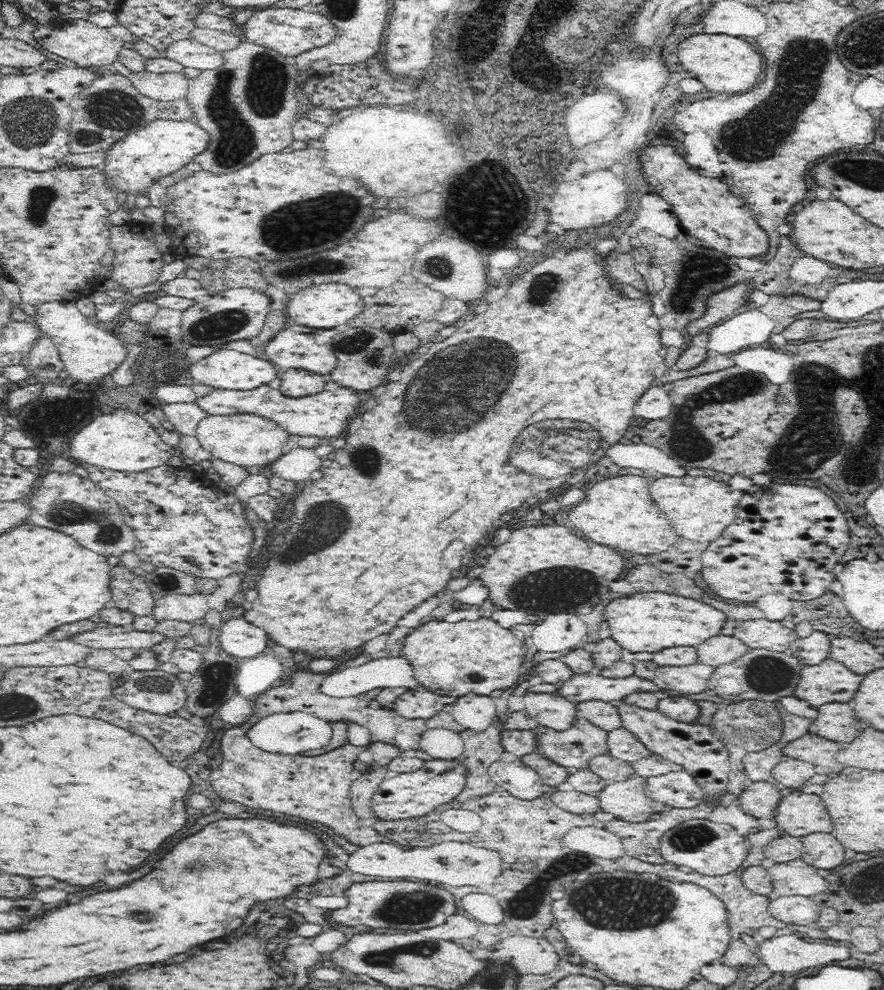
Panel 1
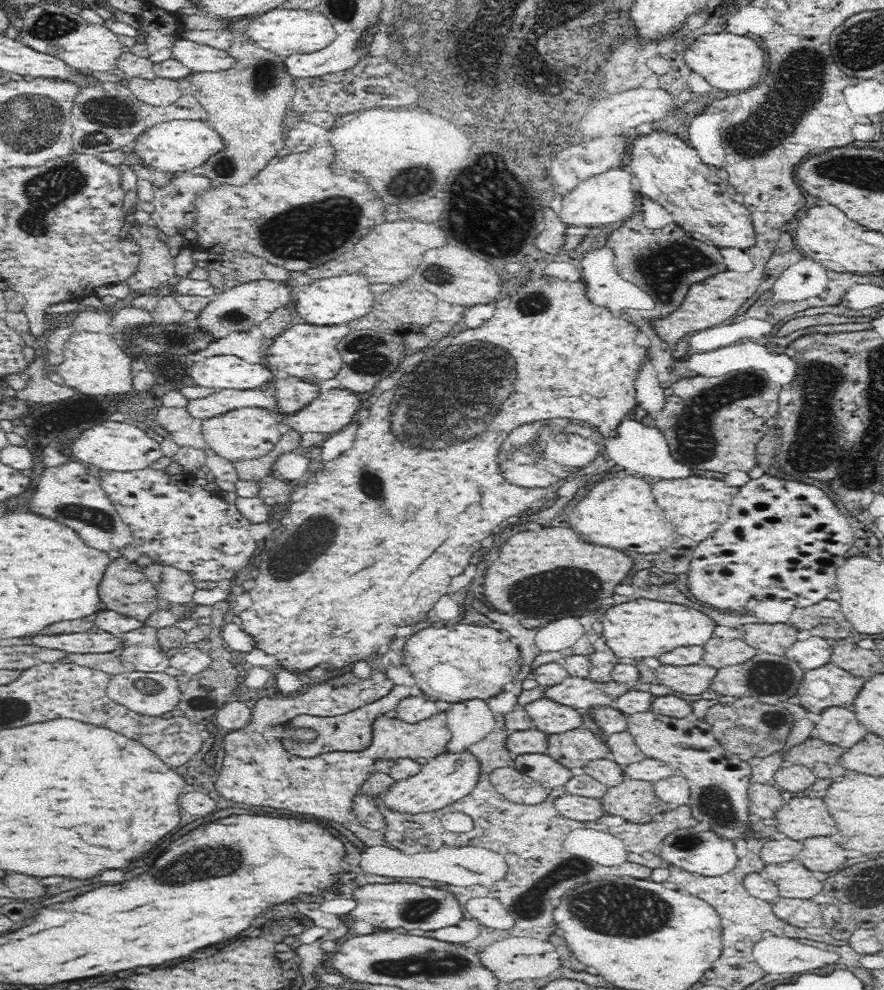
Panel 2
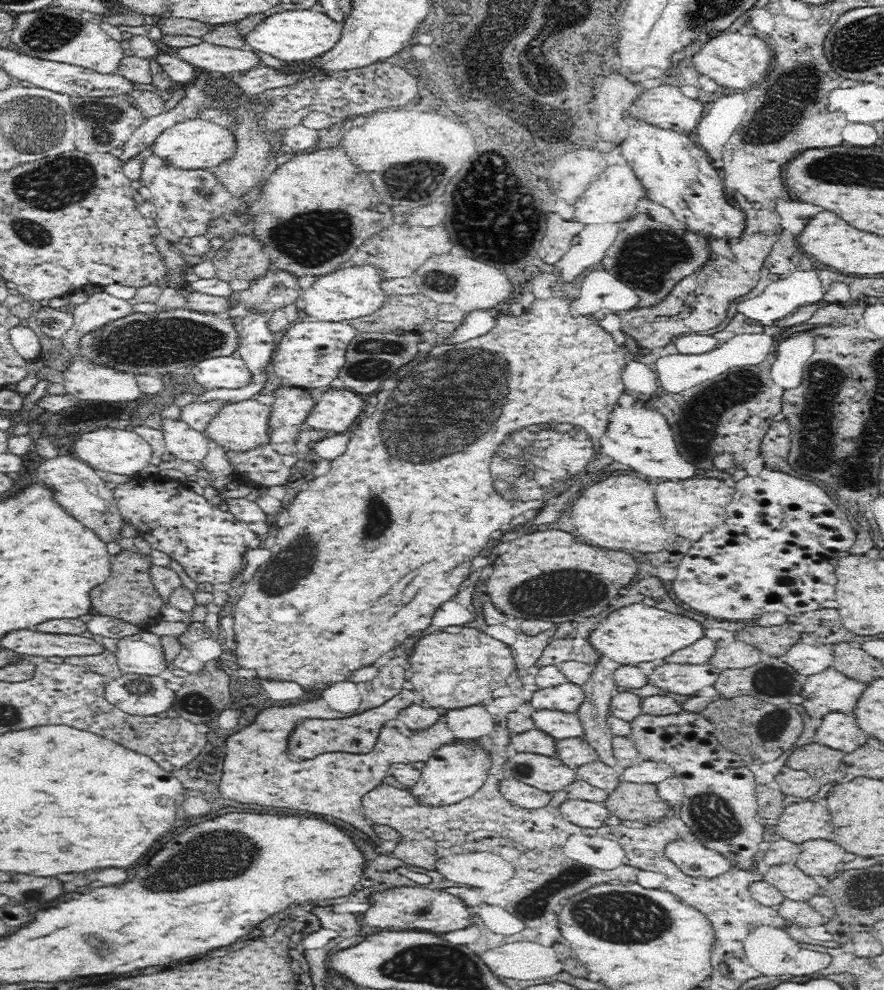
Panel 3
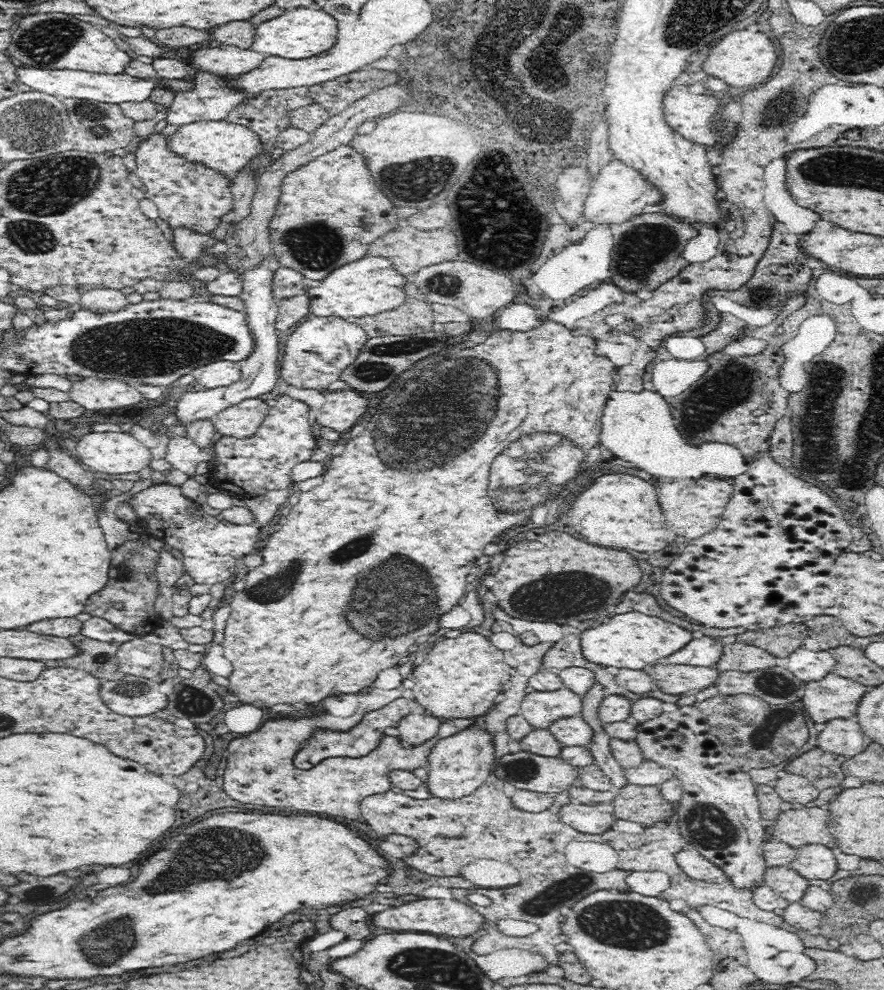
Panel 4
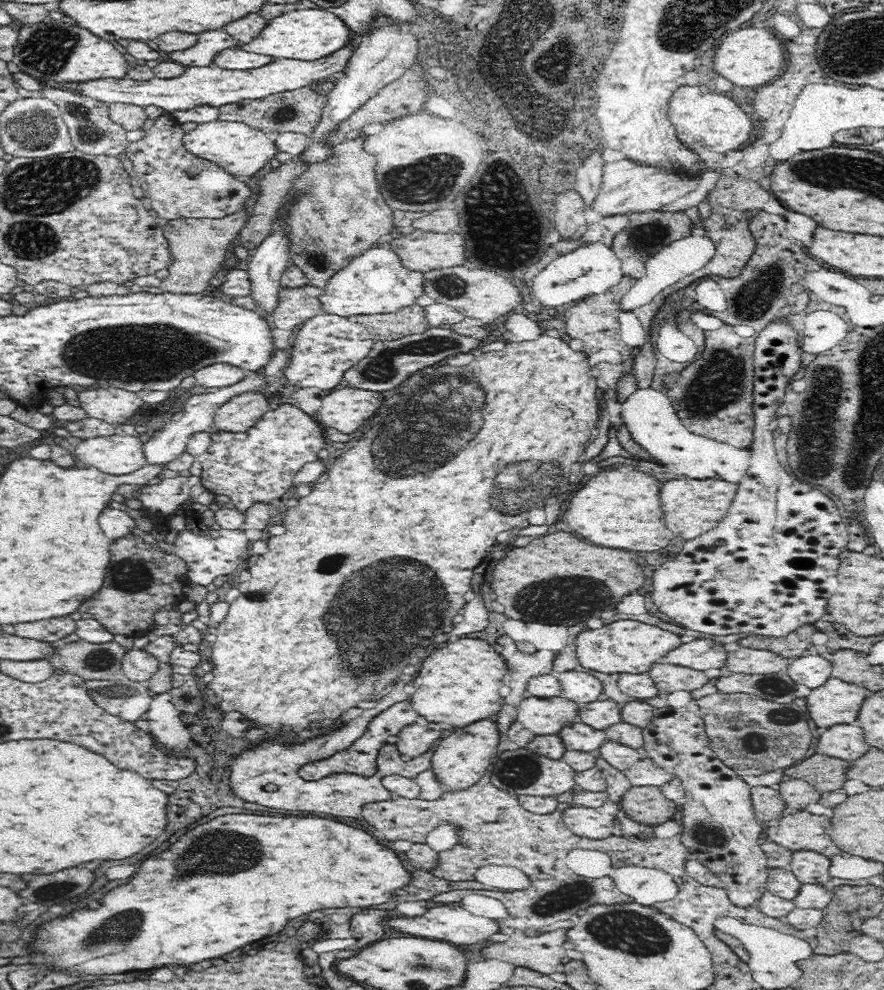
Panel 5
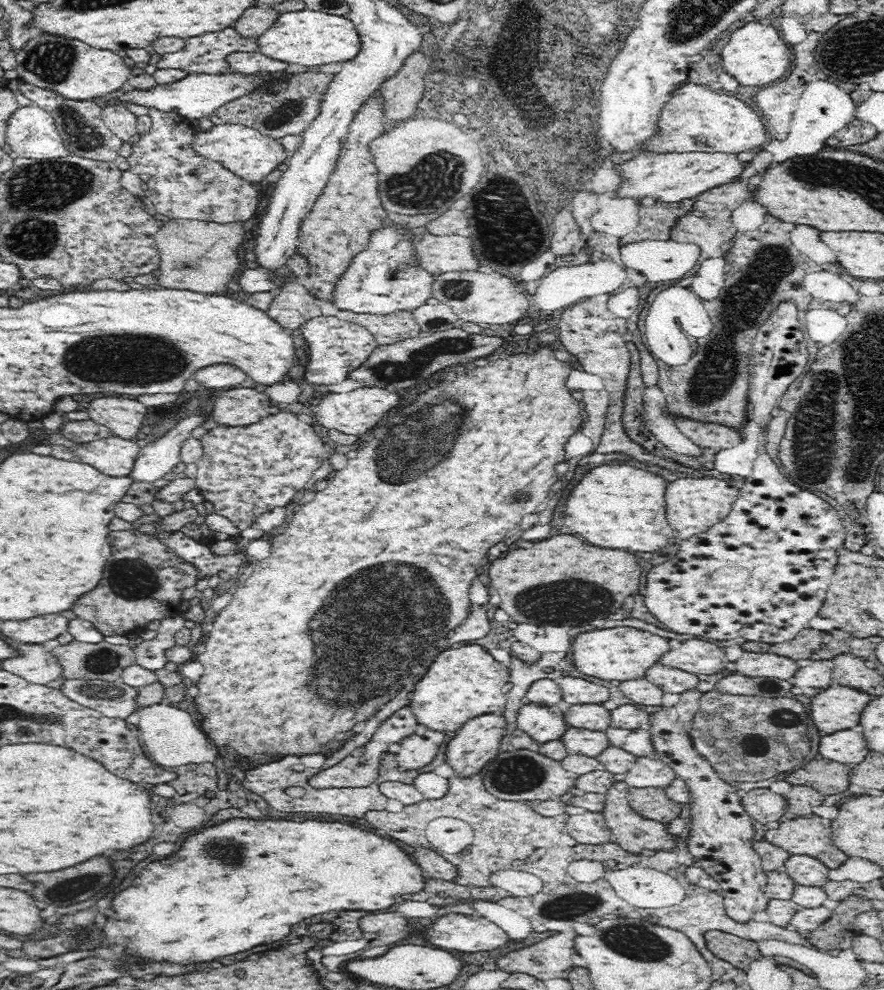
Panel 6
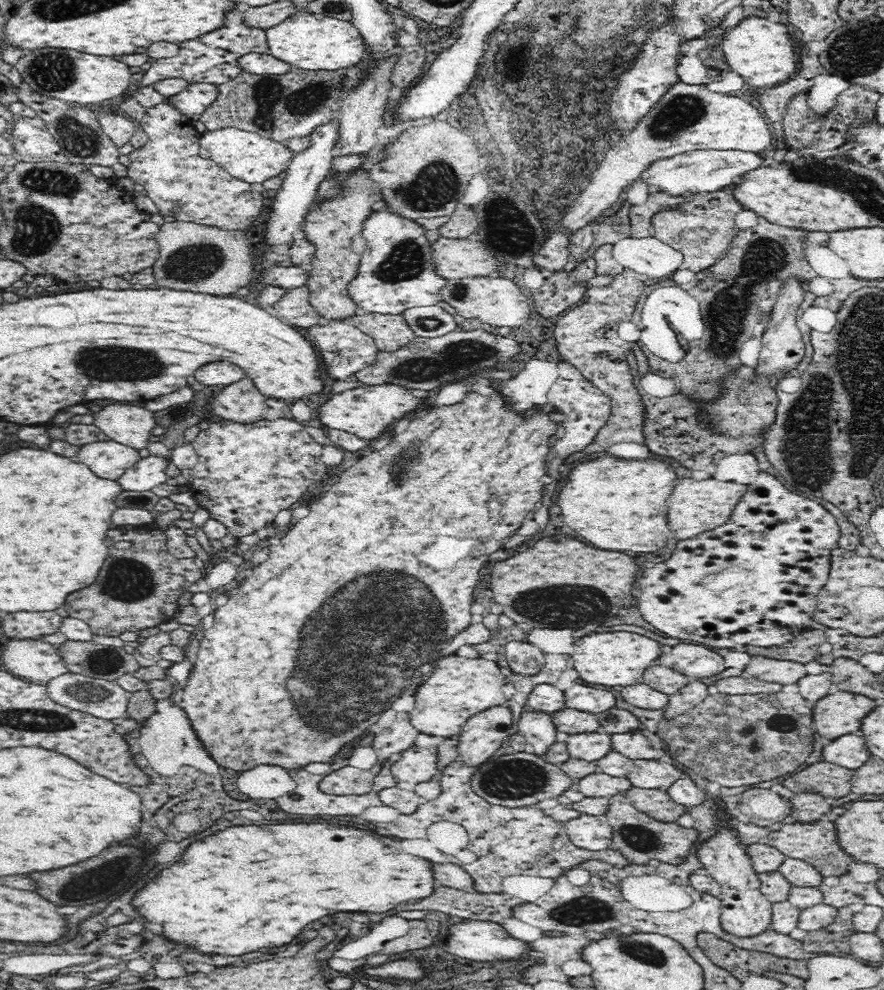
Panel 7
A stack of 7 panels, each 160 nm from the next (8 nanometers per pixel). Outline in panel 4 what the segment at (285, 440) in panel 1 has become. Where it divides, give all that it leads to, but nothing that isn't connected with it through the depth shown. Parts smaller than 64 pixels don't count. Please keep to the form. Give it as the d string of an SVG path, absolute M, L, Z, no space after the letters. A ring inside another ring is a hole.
M260 399L244 400L215 413L210 419L222 437L251 439L264 422L269 407Z

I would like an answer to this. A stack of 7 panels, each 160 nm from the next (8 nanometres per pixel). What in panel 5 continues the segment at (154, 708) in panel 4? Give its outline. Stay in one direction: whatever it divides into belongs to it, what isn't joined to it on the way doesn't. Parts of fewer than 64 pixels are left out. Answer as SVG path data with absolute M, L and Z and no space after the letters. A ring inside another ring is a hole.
M92 688L90 691L92 698L110 714L133 723L150 710L153 700L152 691L144 692L143 695L135 692L132 696L118 698L106 696L100 688Z

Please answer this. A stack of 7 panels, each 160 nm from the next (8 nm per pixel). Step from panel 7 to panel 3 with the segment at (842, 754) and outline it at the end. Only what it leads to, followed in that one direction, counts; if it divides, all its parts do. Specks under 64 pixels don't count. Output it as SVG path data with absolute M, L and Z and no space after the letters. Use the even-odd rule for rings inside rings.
M832 710L822 716L820 727L814 732L813 742L850 753L866 742L866 732L856 724L854 716Z

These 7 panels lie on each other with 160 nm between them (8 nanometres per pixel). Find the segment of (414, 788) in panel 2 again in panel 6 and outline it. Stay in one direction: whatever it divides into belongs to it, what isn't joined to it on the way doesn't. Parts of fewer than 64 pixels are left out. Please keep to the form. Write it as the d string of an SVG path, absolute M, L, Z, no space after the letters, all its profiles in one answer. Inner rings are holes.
M485 714L469 720L456 736L446 744L446 763L454 769L458 778L479 776L492 759L498 758L498 752L503 737L506 735L507 726L502 714Z

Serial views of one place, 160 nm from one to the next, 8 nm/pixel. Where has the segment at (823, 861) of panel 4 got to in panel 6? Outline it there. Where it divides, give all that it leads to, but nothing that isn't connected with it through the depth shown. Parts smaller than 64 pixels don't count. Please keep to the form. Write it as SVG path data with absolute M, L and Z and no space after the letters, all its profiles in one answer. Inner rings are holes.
M791 854L783 869L802 886L821 886L829 882L828 866L821 860L804 854Z

